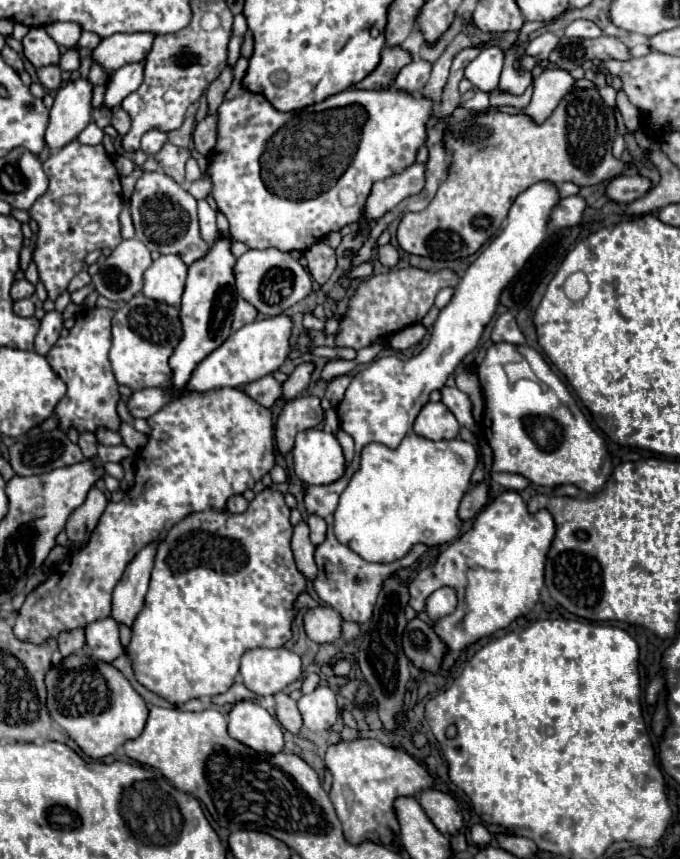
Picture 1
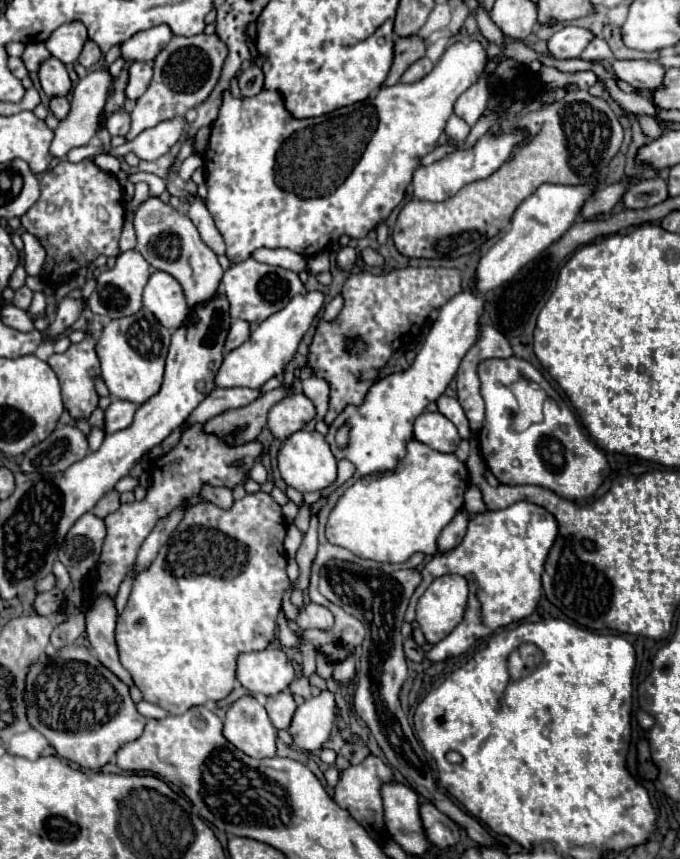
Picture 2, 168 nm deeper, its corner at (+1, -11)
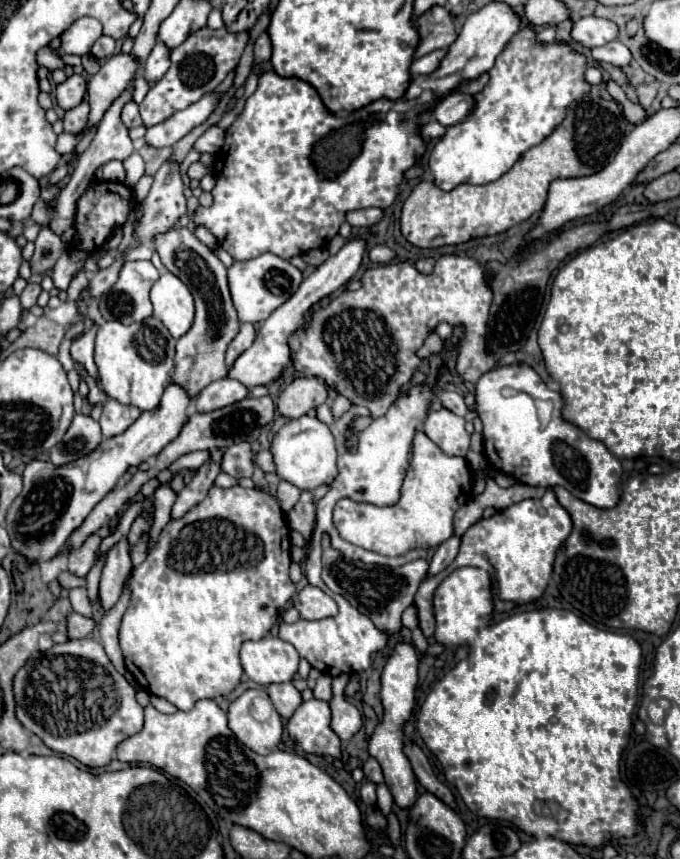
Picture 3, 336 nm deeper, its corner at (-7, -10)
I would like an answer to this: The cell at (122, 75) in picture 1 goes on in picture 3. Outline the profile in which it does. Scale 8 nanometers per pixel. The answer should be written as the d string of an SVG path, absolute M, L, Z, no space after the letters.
M157 41L155 47L153 47L153 51L151 51L151 55L149 55L149 59L143 65L143 77L145 77L145 81L151 83L151 85L157 83L167 73L169 65L171 65L171 61L169 61L169 49L161 41Z

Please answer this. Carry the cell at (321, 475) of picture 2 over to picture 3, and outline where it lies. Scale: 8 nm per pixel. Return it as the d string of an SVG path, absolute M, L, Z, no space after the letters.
M303 415L299 419L285 423L273 439L271 453L275 459L277 475L283 481L293 483L301 491L313 491L319 485L329 485L335 481L335 475L337 475L335 439L329 431L329 427L325 423L321 423L317 417Z

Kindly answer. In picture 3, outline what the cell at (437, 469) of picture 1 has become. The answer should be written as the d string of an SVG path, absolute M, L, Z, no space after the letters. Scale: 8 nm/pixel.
M423 431L415 433L411 463L401 485L401 497L395 505L377 507L341 499L333 511L333 523L339 535L367 551L387 557L405 555L411 549L431 549L453 535L453 517L463 503L473 497L473 473L463 457L445 455Z

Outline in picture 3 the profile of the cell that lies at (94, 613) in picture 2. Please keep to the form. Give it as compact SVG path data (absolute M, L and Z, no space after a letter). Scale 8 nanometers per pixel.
M123 537L109 553L103 567L101 583L99 583L99 601L105 611L111 611L121 597L121 589L125 583L125 577L131 571L131 559L129 559L129 547L127 539Z

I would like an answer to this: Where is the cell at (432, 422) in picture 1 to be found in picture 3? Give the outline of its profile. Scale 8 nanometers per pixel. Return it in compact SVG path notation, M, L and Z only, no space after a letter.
M429 411L423 427L425 435L435 441L447 455L461 455L469 451L469 433L465 431L465 419L447 411Z

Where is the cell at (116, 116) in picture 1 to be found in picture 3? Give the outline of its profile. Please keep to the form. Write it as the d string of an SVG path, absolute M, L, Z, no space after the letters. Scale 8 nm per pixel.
M127 103L125 107L123 107L123 113L121 113L121 121L125 123L125 127L139 127L143 121L141 121L141 115L139 115L139 107L137 107L137 103Z

